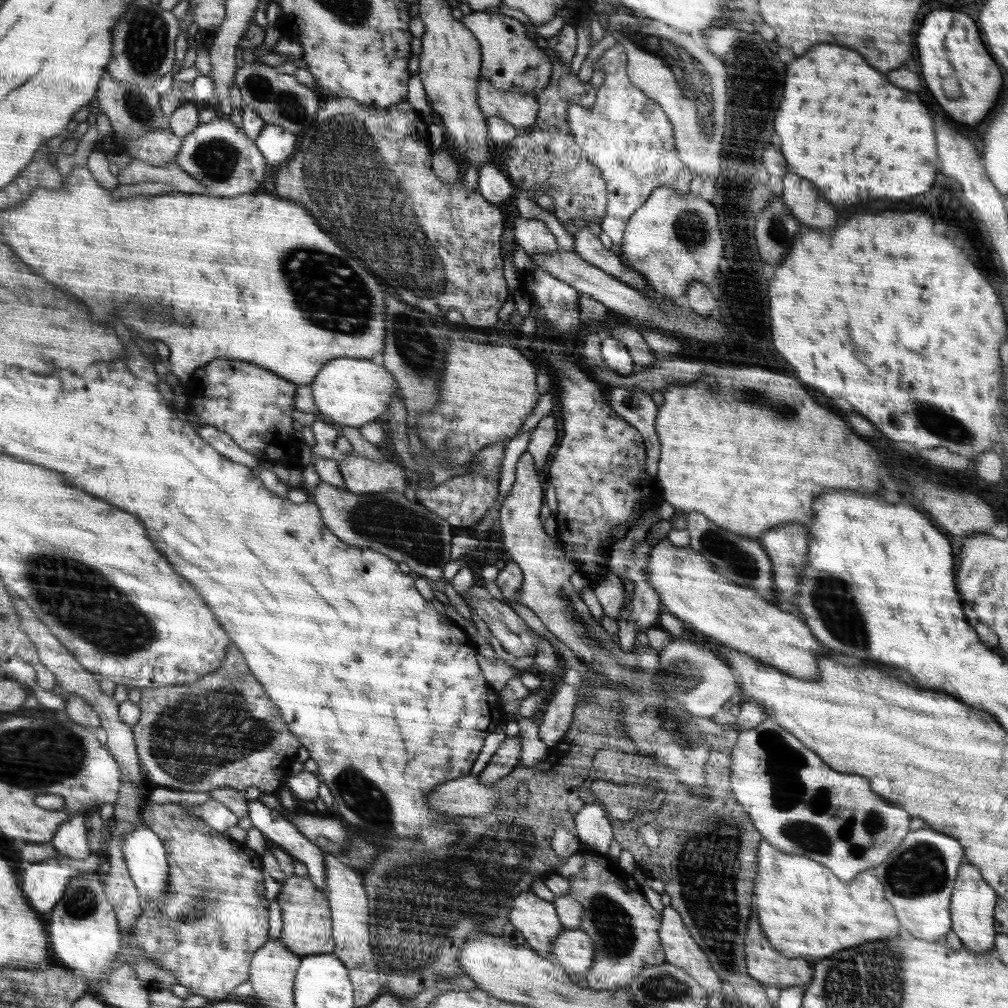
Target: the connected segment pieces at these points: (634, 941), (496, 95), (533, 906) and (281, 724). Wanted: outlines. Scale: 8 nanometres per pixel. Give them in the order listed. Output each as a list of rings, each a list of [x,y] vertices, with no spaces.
[[[582,848],[581,851],[584,856],[584,866],[579,873],[568,877],[570,881],[568,895],[577,900],[583,908],[579,929],[592,936],[593,943],[596,944],[596,959],[593,961],[591,970],[587,971],[587,981],[590,988],[599,991],[622,988],[632,983],[633,979],[641,974],[641,970],[649,964],[654,966],[666,962],[659,936],[660,914],[646,902],[642,888],[636,882],[632,882],[632,878],[630,878],[630,886],[622,882],[617,861],[591,849]]]
[[[481,80],[477,96],[484,116],[499,116],[517,128],[527,132],[537,122],[539,103],[536,97],[525,94],[517,88],[504,92],[491,85],[490,80]]]
[[[531,891],[517,896],[509,910],[509,920],[524,935],[526,944],[546,959],[554,958],[553,940],[564,930],[564,924],[558,924],[558,917],[554,904]]]
[[[232,644],[232,650],[227,650],[226,660],[218,671],[211,672],[203,678],[190,684],[172,687],[160,688],[142,688],[140,701],[137,703],[141,711],[140,719],[136,725],[131,727],[135,729],[136,748],[139,748],[140,760],[143,760],[145,771],[148,772],[148,780],[154,785],[168,788],[176,788],[185,792],[210,792],[216,788],[234,788],[244,792],[250,787],[256,787],[262,794],[279,791],[286,784],[290,775],[291,767],[297,760],[296,754],[300,750],[301,742],[292,734],[286,726],[286,722],[280,718],[280,710],[268,700],[267,690],[260,685],[254,674],[248,669],[247,662],[244,660],[243,653]]]

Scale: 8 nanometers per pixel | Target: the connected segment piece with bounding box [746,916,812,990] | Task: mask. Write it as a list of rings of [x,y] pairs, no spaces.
[[[752,916],[752,924],[748,924],[746,957],[752,977],[764,984],[775,985],[780,990],[802,986],[812,978],[812,968],[806,960],[786,958],[770,946],[756,916]]]

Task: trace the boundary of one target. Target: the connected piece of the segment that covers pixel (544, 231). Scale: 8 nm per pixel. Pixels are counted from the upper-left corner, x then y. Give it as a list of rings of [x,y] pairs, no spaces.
[[[517,216],[514,219],[515,242],[528,256],[551,254],[558,251],[556,237],[541,220]]]

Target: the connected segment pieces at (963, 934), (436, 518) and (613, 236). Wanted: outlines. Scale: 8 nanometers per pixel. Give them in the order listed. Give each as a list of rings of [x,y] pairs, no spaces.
[[[970,862],[959,867],[951,894],[952,931],[970,952],[989,952],[994,949],[997,935],[994,911],[998,897],[996,891],[982,878],[978,867]]]
[[[320,481],[319,485],[308,492],[309,499],[319,505],[327,527],[340,540],[356,548],[370,548],[384,553],[392,560],[406,562],[413,574],[432,581],[444,583],[441,599],[449,603],[466,620],[472,620],[472,608],[442,576],[444,564],[450,560],[450,540],[453,526],[444,517],[425,507],[420,502],[409,501],[404,493],[384,490],[370,494],[352,494],[341,487]]]
[[[621,44],[607,48],[600,58],[593,62],[593,70],[604,71],[604,83],[597,90],[595,104],[590,109],[582,109],[578,104],[571,106],[568,120],[576,144],[585,152],[588,160],[596,166],[607,184],[607,215],[600,222],[602,232],[606,232],[613,244],[622,244],[627,223],[632,215],[650,198],[650,192],[656,188],[670,186],[680,194],[688,194],[692,172],[678,157],[675,147],[674,125],[652,97],[631,83],[627,75],[627,51]]]

